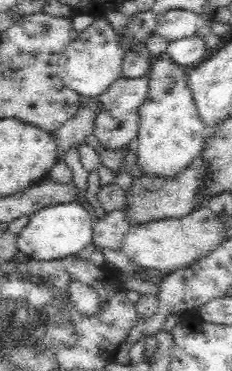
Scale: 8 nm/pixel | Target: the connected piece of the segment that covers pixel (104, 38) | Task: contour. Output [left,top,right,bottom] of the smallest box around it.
[59,18,124,98]

